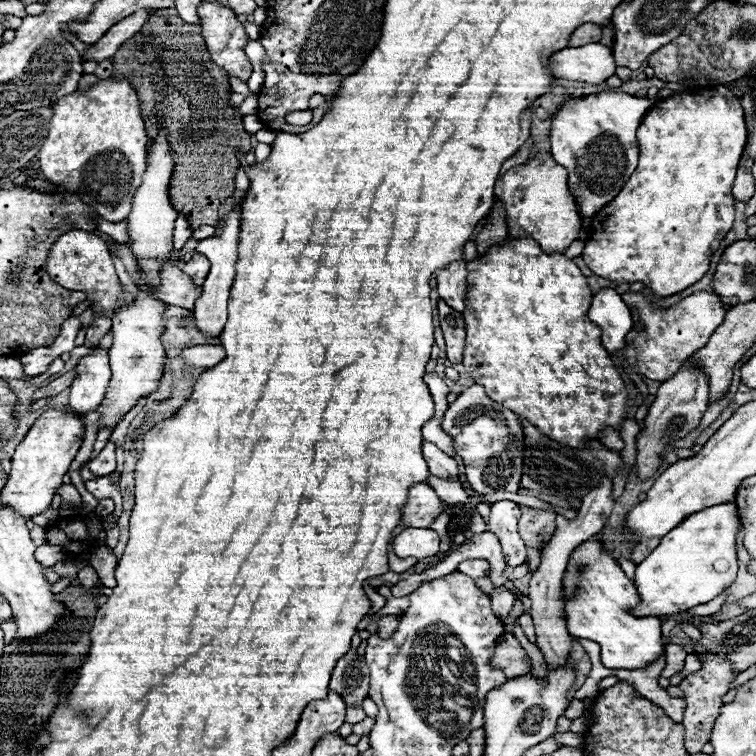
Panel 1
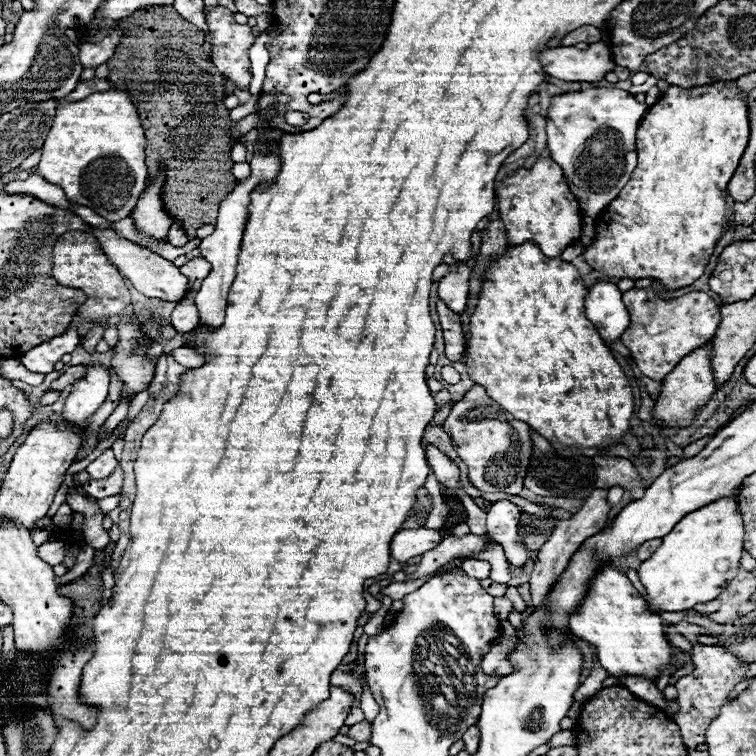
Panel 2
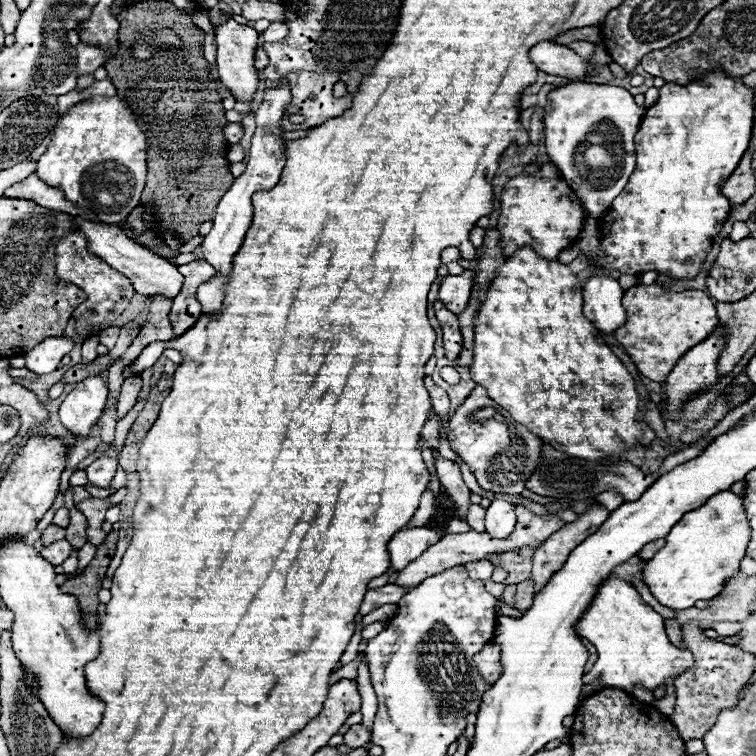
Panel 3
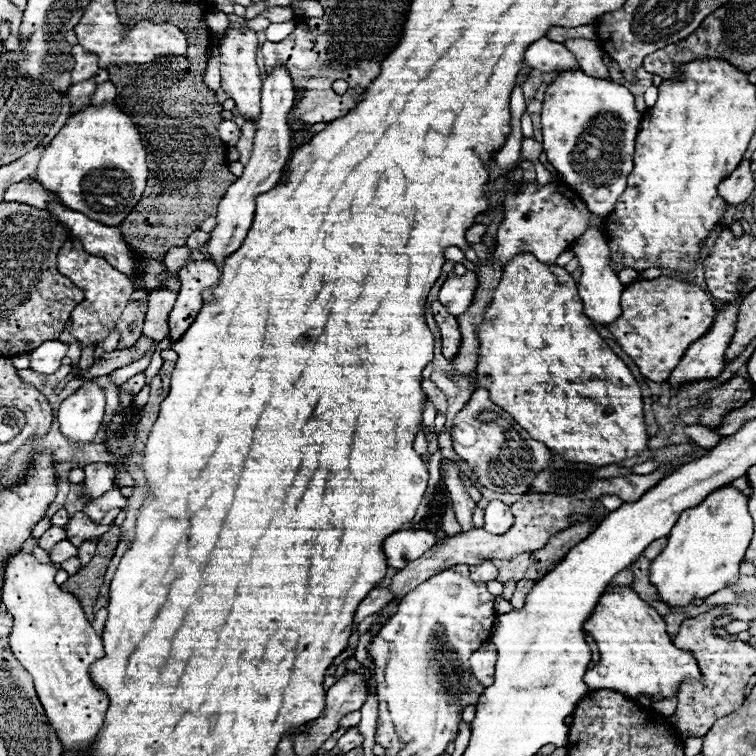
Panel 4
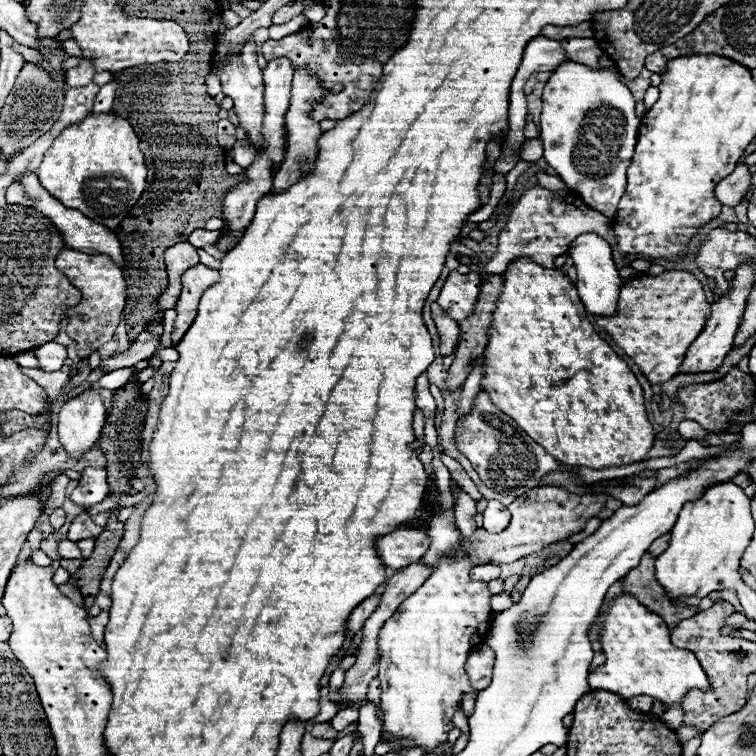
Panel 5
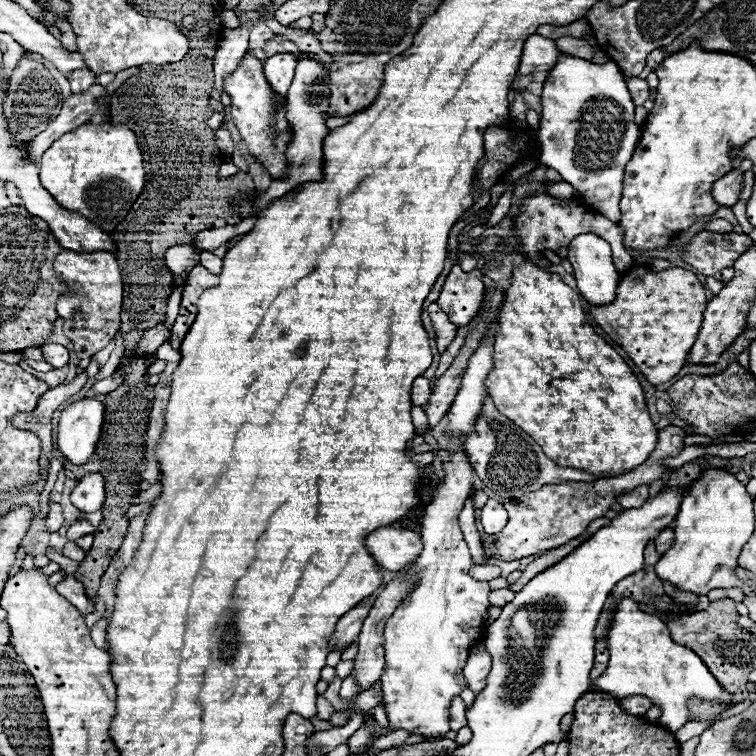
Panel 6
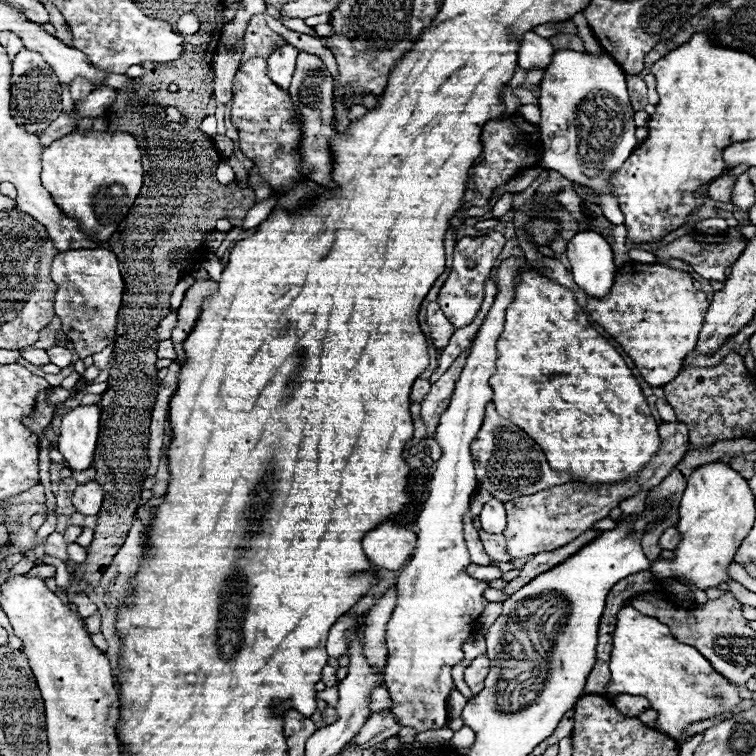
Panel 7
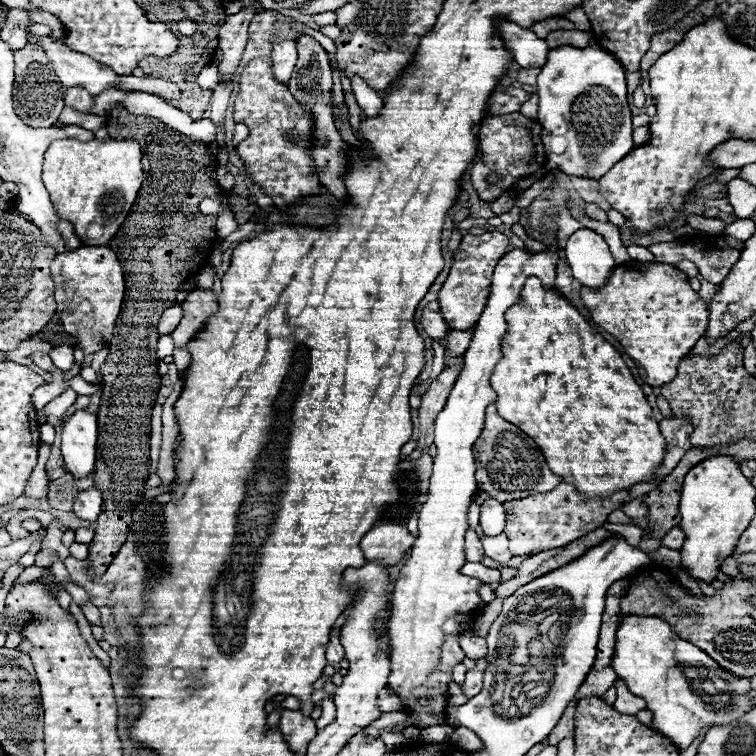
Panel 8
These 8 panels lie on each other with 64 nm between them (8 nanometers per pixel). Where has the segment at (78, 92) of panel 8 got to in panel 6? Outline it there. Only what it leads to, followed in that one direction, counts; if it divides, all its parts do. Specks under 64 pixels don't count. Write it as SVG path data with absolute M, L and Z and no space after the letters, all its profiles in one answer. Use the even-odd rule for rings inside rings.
M86 68L84 70L76 70L76 72L72 72L72 76L68 76L70 88L72 88L74 94L88 90L94 84L94 78L96 78L96 74L92 70L86 70Z

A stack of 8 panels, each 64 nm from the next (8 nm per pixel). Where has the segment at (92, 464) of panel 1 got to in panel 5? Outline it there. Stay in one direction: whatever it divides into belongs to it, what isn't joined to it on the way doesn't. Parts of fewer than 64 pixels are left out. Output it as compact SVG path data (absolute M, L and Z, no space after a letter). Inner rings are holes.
M86 468L82 472L80 484L70 494L70 500L74 504L90 508L90 506L102 502L108 494L110 494L110 488L108 488L106 470L104 468Z

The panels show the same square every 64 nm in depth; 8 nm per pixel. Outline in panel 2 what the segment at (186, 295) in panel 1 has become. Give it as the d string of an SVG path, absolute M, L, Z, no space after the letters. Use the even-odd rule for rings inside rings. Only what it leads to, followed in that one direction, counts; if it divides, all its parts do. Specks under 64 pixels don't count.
M92 228L90 232L98 238L98 242L100 242L104 254L108 256L108 260L144 296L148 296L148 298L160 298L160 300L166 300L166 302L180 302L190 292L188 278L184 274L180 274L180 270L178 270L178 266L174 266L174 262L170 262L170 260L166 260L166 258L150 252L148 248L140 248L138 244L116 236L114 230L96 230L96 228Z

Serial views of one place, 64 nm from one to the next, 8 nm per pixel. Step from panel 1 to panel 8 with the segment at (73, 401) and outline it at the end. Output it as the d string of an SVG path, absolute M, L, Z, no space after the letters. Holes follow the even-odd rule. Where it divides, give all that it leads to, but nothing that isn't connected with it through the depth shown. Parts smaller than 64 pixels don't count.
M76 410L62 420L60 450L64 458L64 468L74 478L84 478L94 472L96 438L98 422L94 412Z

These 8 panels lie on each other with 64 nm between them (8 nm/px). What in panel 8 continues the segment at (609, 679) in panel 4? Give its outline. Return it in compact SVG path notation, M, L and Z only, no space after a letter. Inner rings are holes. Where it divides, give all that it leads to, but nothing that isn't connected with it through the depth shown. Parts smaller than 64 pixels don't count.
M628 614L620 620L616 632L616 652L612 656L612 668L618 680L622 680L634 696L640 696L648 702L648 710L654 714L652 728L668 736L678 748L688 748L694 738L698 738L704 730L708 730L710 724L728 724L732 720L738 720L744 712L752 708L750 698L746 696L746 692L750 692L748 678L736 678L730 672L724 672L706 652L700 652L700 648L688 644L686 640L680 640L670 630L668 622L654 616Z

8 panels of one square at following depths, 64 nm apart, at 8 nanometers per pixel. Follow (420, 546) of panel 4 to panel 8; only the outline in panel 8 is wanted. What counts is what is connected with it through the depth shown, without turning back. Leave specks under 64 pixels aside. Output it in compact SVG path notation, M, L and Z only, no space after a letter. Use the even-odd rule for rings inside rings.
M382 524L372 528L360 542L368 562L380 562L384 566L396 566L406 552L414 546L414 536L398 524Z

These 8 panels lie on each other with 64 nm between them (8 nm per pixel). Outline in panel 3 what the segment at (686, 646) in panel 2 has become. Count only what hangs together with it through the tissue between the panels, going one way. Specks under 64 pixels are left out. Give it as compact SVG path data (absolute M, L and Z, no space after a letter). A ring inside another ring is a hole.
M666 620L666 634L670 638L670 642L674 646L682 646L684 648L684 642L682 642L682 630L680 630L680 624L676 620Z

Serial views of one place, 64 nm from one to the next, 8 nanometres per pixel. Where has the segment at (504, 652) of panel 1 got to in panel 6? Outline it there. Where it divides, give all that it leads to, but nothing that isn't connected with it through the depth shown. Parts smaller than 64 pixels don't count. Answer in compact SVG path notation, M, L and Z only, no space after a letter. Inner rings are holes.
M480 650L480 652L468 656L468 662L464 666L464 676L468 680L468 688L474 694L480 692L480 688L484 688L490 666L492 666L492 656L486 650Z

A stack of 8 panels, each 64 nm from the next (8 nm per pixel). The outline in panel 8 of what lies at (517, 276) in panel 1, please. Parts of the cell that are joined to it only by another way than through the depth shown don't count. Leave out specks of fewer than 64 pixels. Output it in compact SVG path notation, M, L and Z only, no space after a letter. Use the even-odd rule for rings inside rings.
M530 276L520 292L520 300L516 306L508 308L506 312L506 322L508 322L508 332L504 334L502 342L500 342L500 348L502 348L502 360L496 364L496 370L490 378L490 384L492 388L496 390L498 394L498 400L496 400L496 408L498 408L498 414L516 424L522 432L526 432L542 450L550 470L556 474L556 476L562 476L564 482L568 484L574 484L584 496L588 498L594 498L594 496L610 496L614 494L616 490L622 490L622 488L628 488L628 486L634 486L638 482L650 482L654 478L654 470L656 466L660 464L662 456L664 456L664 448L666 448L666 440L664 436L660 434L660 428L658 428L658 422L654 420L654 414L652 414L652 406L648 404L642 388L638 386L638 382L634 380L630 368L626 366L626 362L622 360L622 356L618 354L618 350L608 344L602 336L596 336L594 328L586 322L586 318L572 306L572 302L556 288L544 288L542 286L542 280L536 278L536 276Z

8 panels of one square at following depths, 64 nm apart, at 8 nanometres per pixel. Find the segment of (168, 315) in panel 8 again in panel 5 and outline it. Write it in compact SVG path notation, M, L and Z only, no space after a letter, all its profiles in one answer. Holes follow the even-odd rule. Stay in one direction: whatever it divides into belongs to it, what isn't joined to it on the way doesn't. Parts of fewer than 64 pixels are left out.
M140 332L140 336L132 342L132 346L130 346L126 352L114 354L114 356L102 360L102 364L98 366L98 370L102 370L102 372L112 372L112 370L118 370L118 368L134 366L136 362L150 358L150 356L154 354L158 342L160 342L160 338L156 338L154 334L150 334L150 332Z

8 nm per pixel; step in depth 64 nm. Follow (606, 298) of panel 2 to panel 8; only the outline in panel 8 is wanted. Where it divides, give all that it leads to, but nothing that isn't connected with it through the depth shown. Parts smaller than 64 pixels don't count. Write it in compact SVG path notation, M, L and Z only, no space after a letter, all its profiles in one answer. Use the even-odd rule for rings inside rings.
M590 228L576 230L564 250L574 278L586 288L600 290L616 268L606 240Z

